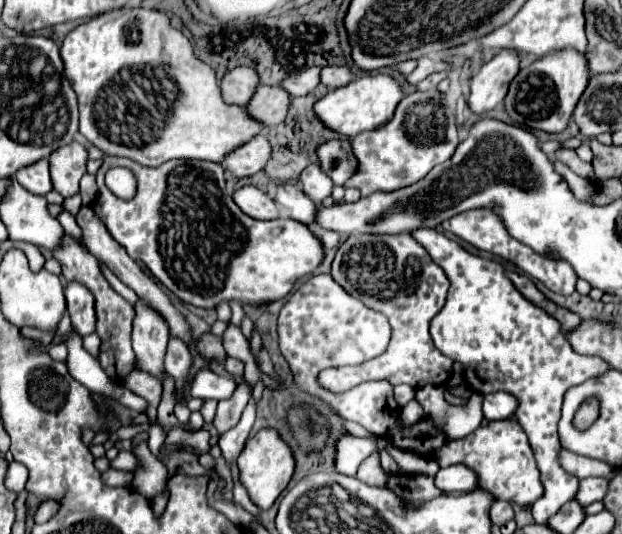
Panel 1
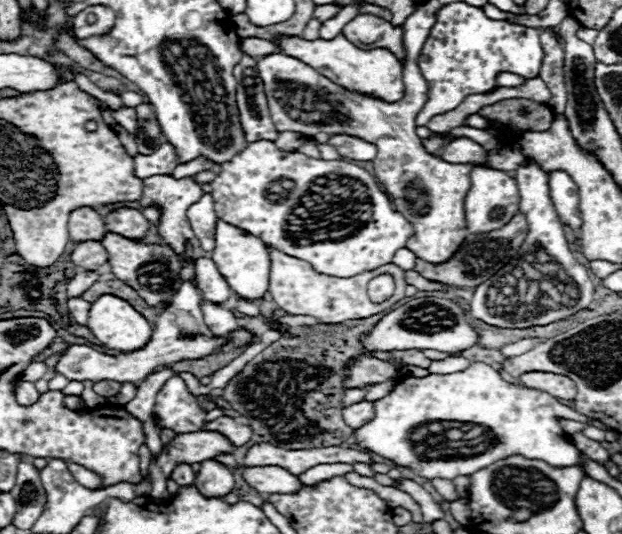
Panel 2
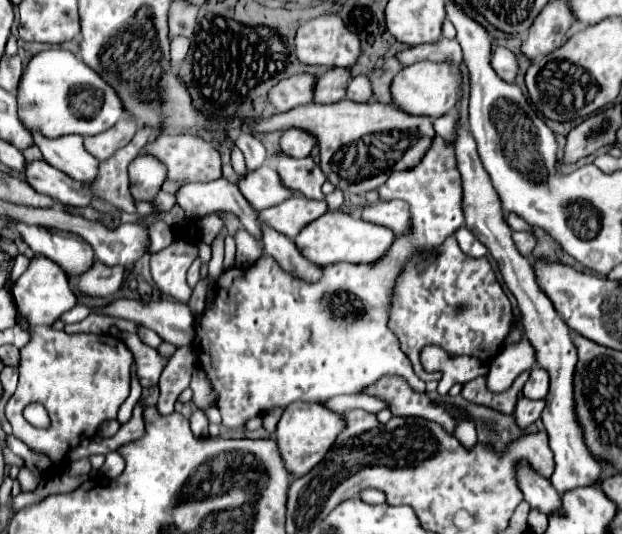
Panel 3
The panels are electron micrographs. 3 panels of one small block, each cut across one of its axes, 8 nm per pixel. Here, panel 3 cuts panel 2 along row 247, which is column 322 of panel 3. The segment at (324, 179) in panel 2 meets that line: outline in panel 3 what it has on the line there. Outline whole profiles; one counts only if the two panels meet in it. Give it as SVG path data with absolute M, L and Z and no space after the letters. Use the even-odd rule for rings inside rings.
M440 136L434 138L430 150L422 162L404 172L392 172L384 186L378 188L380 200L400 198L410 204L410 230L408 236L396 238L392 248L374 264L348 264L340 262L322 268L322 278L318 282L300 282L290 272L282 270L278 262L270 256L260 256L250 268L230 268L218 278L218 290L214 288L212 300L208 302L204 314L194 322L196 338L194 348L198 352L200 368L216 392L214 406L222 414L222 424L226 428L244 428L250 418L262 416L272 408L286 408L292 402L314 402L324 404L326 400L342 394L360 394L366 386L378 382L386 374L406 378L412 390L424 392L424 382L414 374L410 360L398 346L394 330L388 326L390 298L394 292L394 282L402 268L422 254L434 254L438 246L454 234L454 230L464 226L462 210L462 178L458 174L458 164L454 158L454 148ZM340 294L354 294L362 304L364 314L354 306L340 304Z

